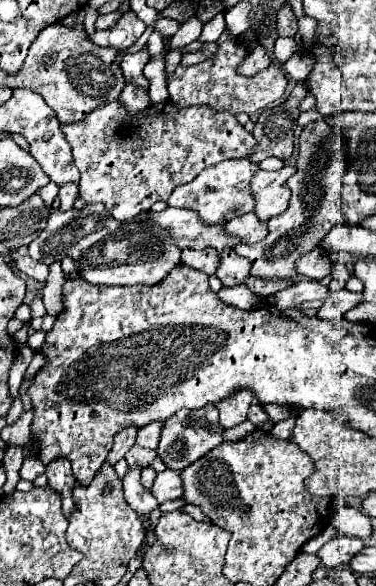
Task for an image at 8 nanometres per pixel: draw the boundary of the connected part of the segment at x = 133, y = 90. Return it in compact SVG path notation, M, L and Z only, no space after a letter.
M127 82L127 86L123 88L119 100L131 114L135 114L135 112L145 110L149 106L149 92L145 88L135 86L133 82Z

